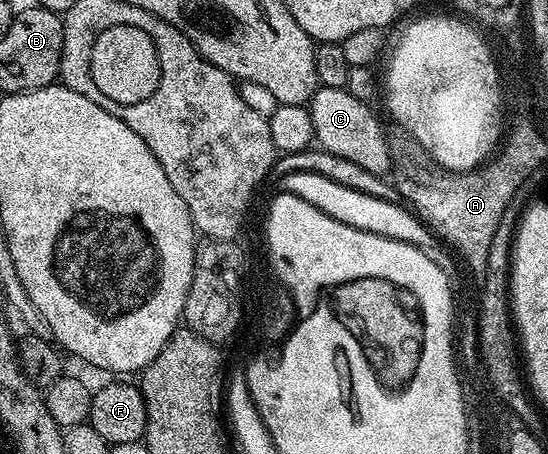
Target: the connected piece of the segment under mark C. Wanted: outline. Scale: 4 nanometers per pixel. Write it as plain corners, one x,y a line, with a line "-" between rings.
318,88
312,101
308,102
307,108
311,115
316,144
324,152
347,159
351,163
363,167
363,171
371,171
378,175
390,172
387,132
385,133
384,127
381,126
380,119
369,110
370,106
364,101
355,99
355,95
351,95
348,88

